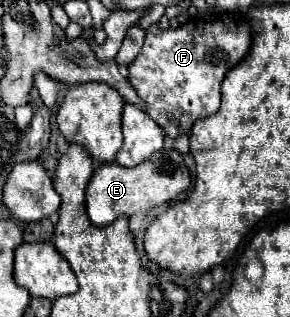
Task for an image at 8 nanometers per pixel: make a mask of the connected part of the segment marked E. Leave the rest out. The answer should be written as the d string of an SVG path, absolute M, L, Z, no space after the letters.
M161 149L133 169L121 167L119 163L107 163L93 173L87 185L85 191L87 215L95 225L105 227L121 215L131 217L135 213L145 213L159 203L175 201L177 195L189 187L189 183L191 183L189 169L183 161L183 155L175 149Z

